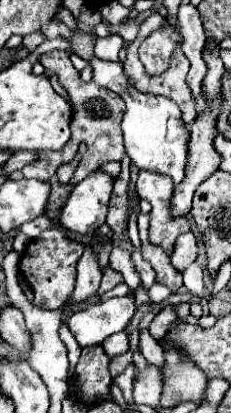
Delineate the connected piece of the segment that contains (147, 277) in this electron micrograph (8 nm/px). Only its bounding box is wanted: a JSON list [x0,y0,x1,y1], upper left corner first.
[132,251,156,289]

